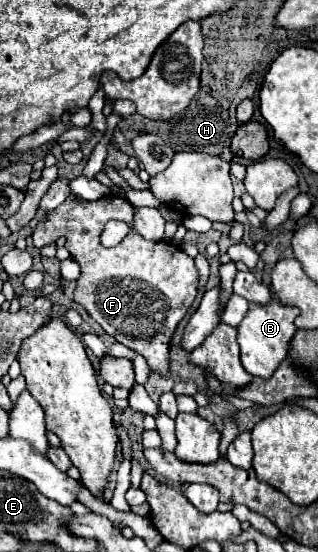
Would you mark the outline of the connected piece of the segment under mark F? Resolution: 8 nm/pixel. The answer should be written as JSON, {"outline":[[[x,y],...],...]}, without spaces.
{"outline":[[[72,193],[68,201],[54,213],[46,213],[44,221],[36,225],[33,244],[40,249],[51,243],[51,233],[64,235],[66,249],[82,269],[74,301],[118,343],[140,353],[152,371],[166,373],[172,329],[176,329],[196,299],[198,271],[194,259],[172,243],[146,241],[136,231],[130,231],[116,247],[102,249],[100,233],[110,219],[132,223],[134,207],[118,195],[86,201]]]}

